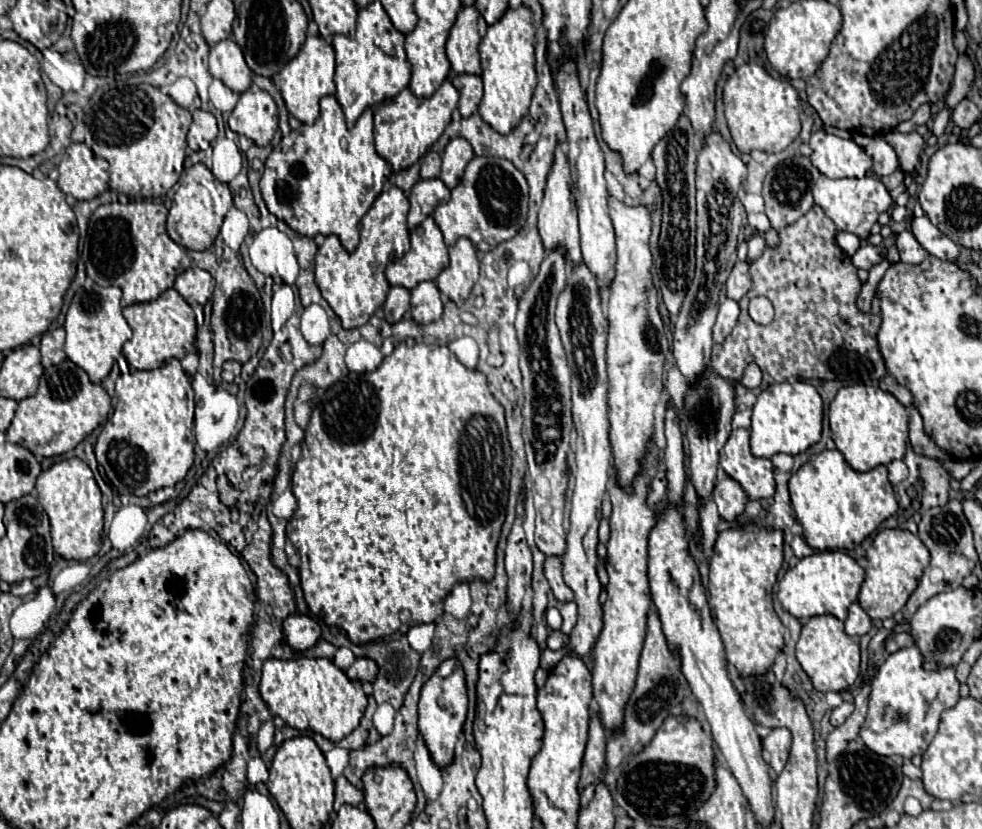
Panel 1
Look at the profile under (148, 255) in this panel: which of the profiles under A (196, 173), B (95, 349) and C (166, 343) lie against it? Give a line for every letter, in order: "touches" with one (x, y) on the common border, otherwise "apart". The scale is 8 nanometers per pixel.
A: touches (175, 241)
B: touches (111, 285)
C: touches (147, 301)

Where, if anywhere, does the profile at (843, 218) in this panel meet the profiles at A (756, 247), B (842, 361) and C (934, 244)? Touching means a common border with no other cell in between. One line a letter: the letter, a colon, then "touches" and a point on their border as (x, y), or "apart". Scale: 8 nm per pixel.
A: apart
B: touches (827, 215)
C: apart

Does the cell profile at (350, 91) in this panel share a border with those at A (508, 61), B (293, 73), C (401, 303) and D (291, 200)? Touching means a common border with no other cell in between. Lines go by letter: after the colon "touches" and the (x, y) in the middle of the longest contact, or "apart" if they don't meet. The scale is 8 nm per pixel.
A: apart
B: touches (334, 68)
C: apart
D: touches (344, 114)

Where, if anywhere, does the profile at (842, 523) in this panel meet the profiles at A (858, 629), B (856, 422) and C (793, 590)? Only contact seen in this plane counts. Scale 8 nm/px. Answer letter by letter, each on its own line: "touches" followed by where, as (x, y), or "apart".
A: apart
B: touches (853, 467)
C: touches (832, 550)

